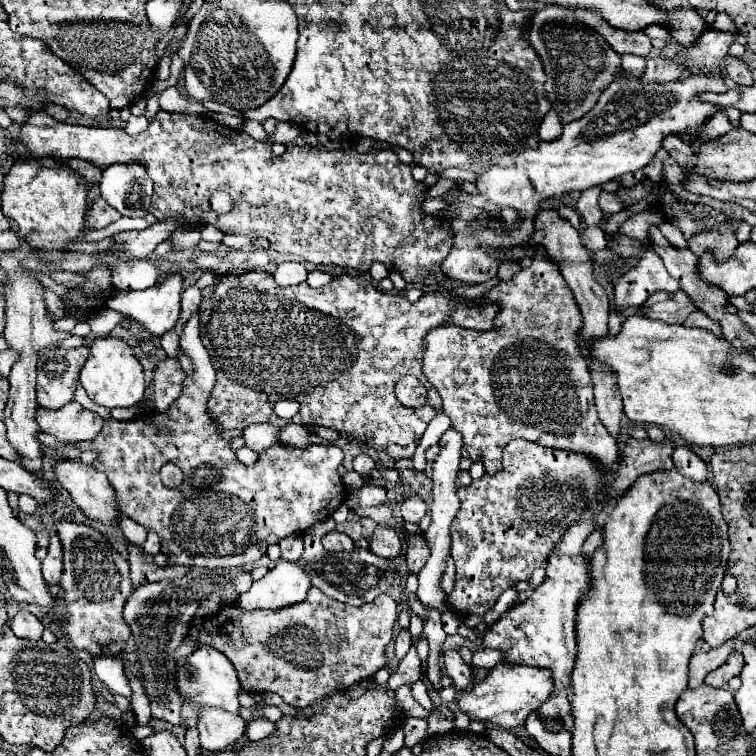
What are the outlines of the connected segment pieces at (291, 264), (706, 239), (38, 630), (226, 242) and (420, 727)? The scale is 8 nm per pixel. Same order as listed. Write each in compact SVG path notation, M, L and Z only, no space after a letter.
M286 261L286 263L280 263L276 273L274 273L274 281L278 285L298 285L302 281L306 281L306 267L302 263L296 263L296 261Z
M724 223L712 231L702 231L700 235L694 235L688 241L688 247L698 257L710 251L716 263L724 263L726 259L730 259L730 255L738 247L738 241L736 241L736 235L732 233L732 223Z
M28 611L16 613L16 617L12 619L10 627L12 627L12 631L14 631L16 637L30 639L30 641L38 641L42 637L42 631L44 631L42 621L36 615L28 613Z
M224 235L222 245L224 245L226 249L248 249L250 239L244 237L244 235Z
M406 719L404 723L404 735L406 735L406 743L408 747L414 747L416 743L422 743L428 737L428 723L424 719Z

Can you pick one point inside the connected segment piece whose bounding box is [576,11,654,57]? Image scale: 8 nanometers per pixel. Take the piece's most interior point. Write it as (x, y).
(637, 43)

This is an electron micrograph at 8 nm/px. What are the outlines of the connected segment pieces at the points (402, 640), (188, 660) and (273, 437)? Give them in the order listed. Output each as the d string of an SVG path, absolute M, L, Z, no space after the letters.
M408 629L398 631L394 645L396 645L396 657L398 659L404 659L404 655L408 653L408 649L412 647L412 635L410 635L410 631Z
M202 645L192 655L180 659L180 663L178 663L178 687L180 687L180 693L186 697L184 711L182 711L182 715L186 719L186 729L196 727L198 709L202 705L220 707L220 709L226 709L232 713L240 711L240 705L238 705L240 681L236 677L236 669L232 667L228 657L224 657L218 649L214 649L210 645Z
M270 423L252 425L252 427L246 427L242 431L242 437L246 439L246 445L252 451L256 451L256 453L262 453L264 449L276 445L278 443L278 435L280 435L280 429L270 425Z

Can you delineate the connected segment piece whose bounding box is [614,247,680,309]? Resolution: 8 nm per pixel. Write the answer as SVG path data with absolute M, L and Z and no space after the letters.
M648 247L648 251L642 253L638 265L630 269L626 275L622 275L616 281L616 305L622 307L640 307L646 295L652 295L656 291L668 291L676 293L680 285L666 273L666 267L662 259Z

